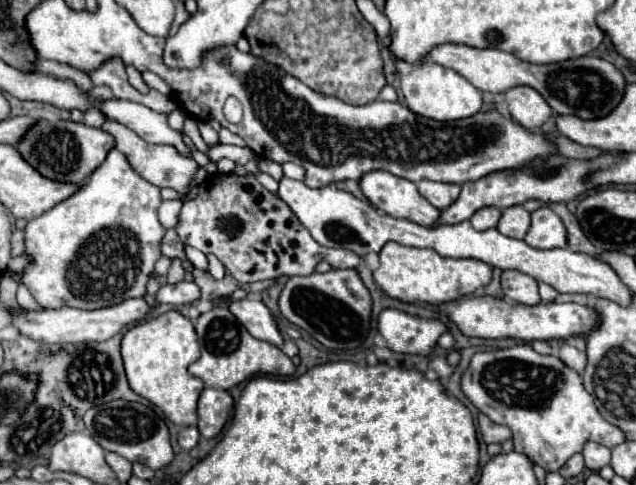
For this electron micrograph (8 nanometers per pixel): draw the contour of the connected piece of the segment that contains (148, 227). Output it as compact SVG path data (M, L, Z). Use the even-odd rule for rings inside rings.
M110 150L108 158L100 168L94 170L90 180L70 198L56 204L42 216L30 220L24 228L24 254L30 256L30 264L20 274L20 284L24 284L34 300L42 308L82 308L96 310L120 304L128 298L144 298L146 284L154 276L154 264L160 258L160 238L164 236L164 226L158 222L160 188L138 176L124 154ZM98 232L130 232L130 234L98 234Z

